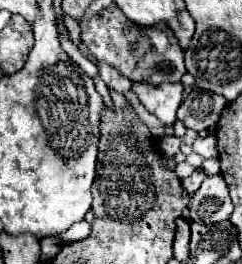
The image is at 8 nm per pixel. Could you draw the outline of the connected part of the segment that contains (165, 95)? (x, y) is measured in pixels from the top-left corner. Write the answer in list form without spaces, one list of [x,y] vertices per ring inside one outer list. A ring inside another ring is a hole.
[[[134,83],[132,91],[138,95],[140,103],[156,115],[164,125],[172,125],[176,121],[176,111],[182,101],[182,85],[166,83],[166,85],[146,85]]]

